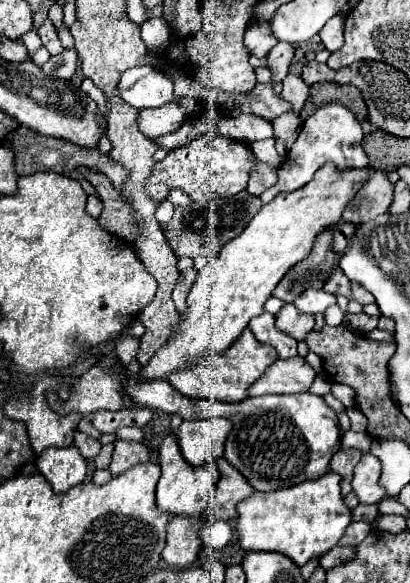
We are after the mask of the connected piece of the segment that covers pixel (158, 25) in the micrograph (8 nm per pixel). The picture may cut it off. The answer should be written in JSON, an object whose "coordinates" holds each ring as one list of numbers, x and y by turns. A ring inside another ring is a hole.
{"coordinates":[[148,18,144,24,140,24,140,28,144,44,150,52,160,54,170,46,170,30,164,18]]}

